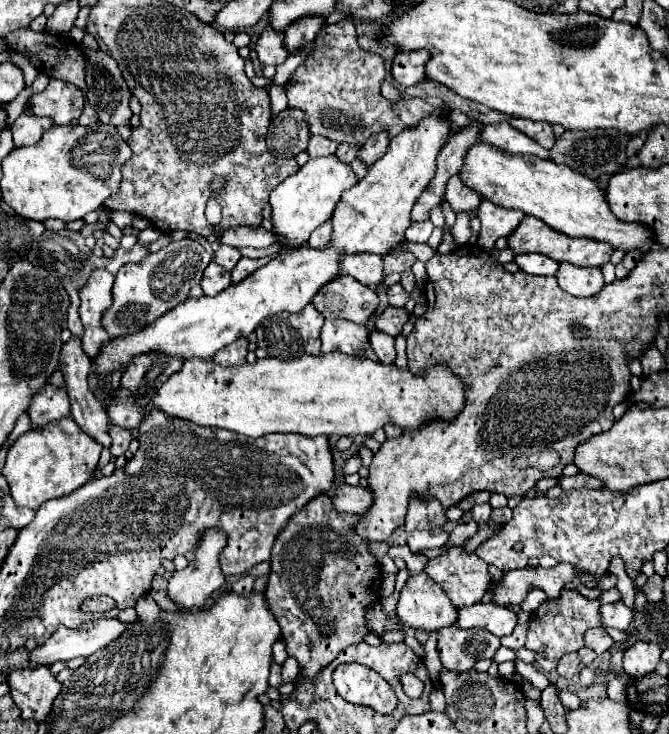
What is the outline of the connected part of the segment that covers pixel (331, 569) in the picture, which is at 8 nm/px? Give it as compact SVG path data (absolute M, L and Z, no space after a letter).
M319 494L307 502L287 524L287 528L275 540L271 552L271 578L267 582L267 602L275 614L289 656L299 662L299 676L313 680L319 670L331 664L337 654L357 642L363 642L369 634L365 612L381 600L381 568L379 562L369 554L369 540L363 540L355 532L355 524L361 520L359 514L347 514L335 510L331 496Z

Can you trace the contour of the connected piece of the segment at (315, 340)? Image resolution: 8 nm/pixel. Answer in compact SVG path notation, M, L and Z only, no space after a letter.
M309 304L299 314L283 312L279 316L271 316L263 324L259 324L259 328L255 330L257 346L263 348L267 352L267 356L277 358L277 360L299 358L303 354L313 354L315 356L315 354L321 354L321 340L319 340L321 326L323 326L323 316L313 308L313 304Z

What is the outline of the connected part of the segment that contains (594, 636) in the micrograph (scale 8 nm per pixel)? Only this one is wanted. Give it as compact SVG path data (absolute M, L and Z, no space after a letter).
M593 628L593 630L585 632L585 646L593 648L597 654L603 654L613 646L613 640L603 628Z

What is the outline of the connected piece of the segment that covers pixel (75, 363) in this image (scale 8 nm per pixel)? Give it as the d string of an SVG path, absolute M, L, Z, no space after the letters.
M71 338L67 344L63 344L61 348L61 358L59 358L59 366L63 368L65 374L65 388L69 392L69 402L71 402L71 414L73 420L79 424L79 428L91 436L95 442L99 442L103 448L111 446L111 438L109 438L109 418L107 412L103 410L103 402L101 398L97 398L89 386L87 386L87 376L91 370L91 358L87 358L87 354L81 348L81 340L79 338Z

